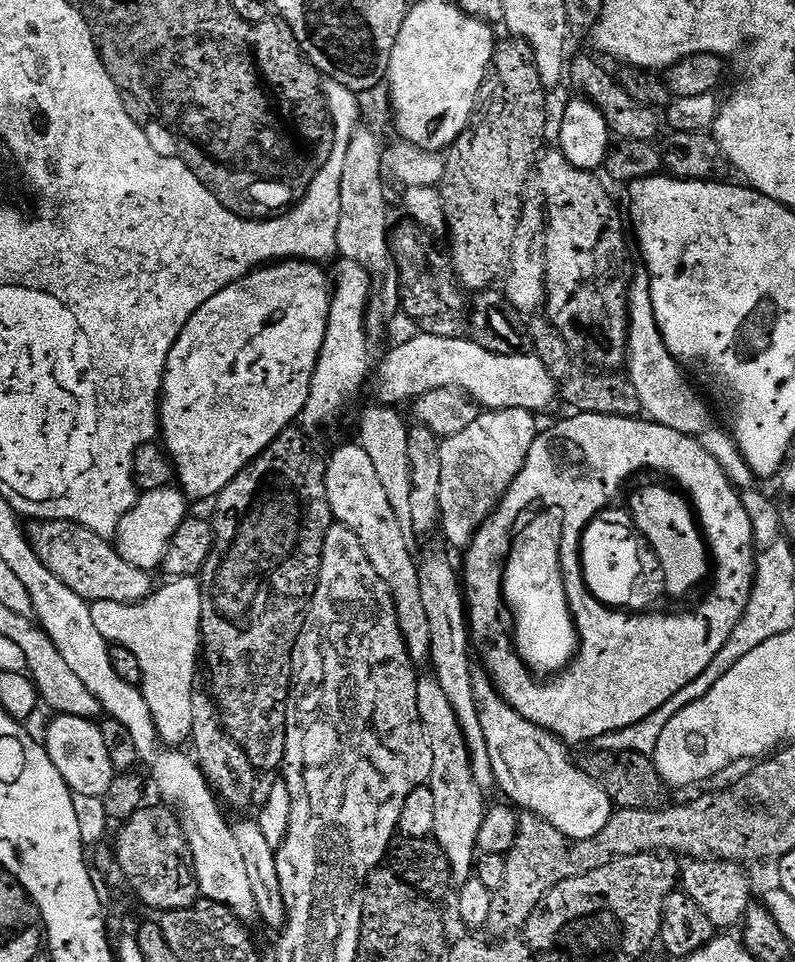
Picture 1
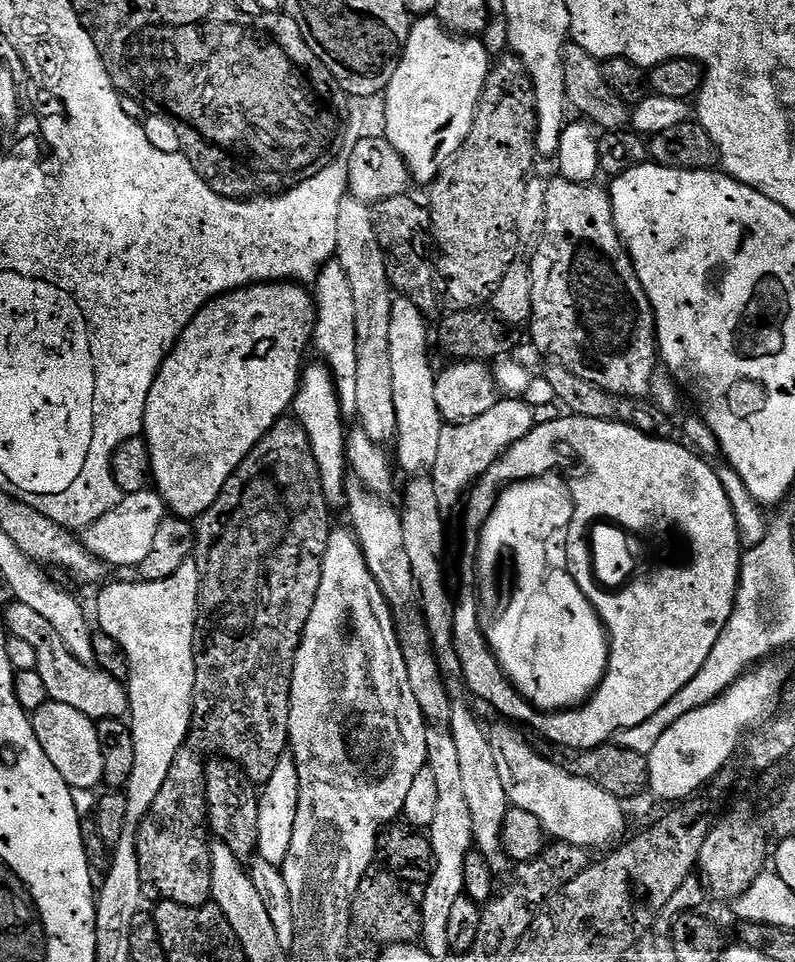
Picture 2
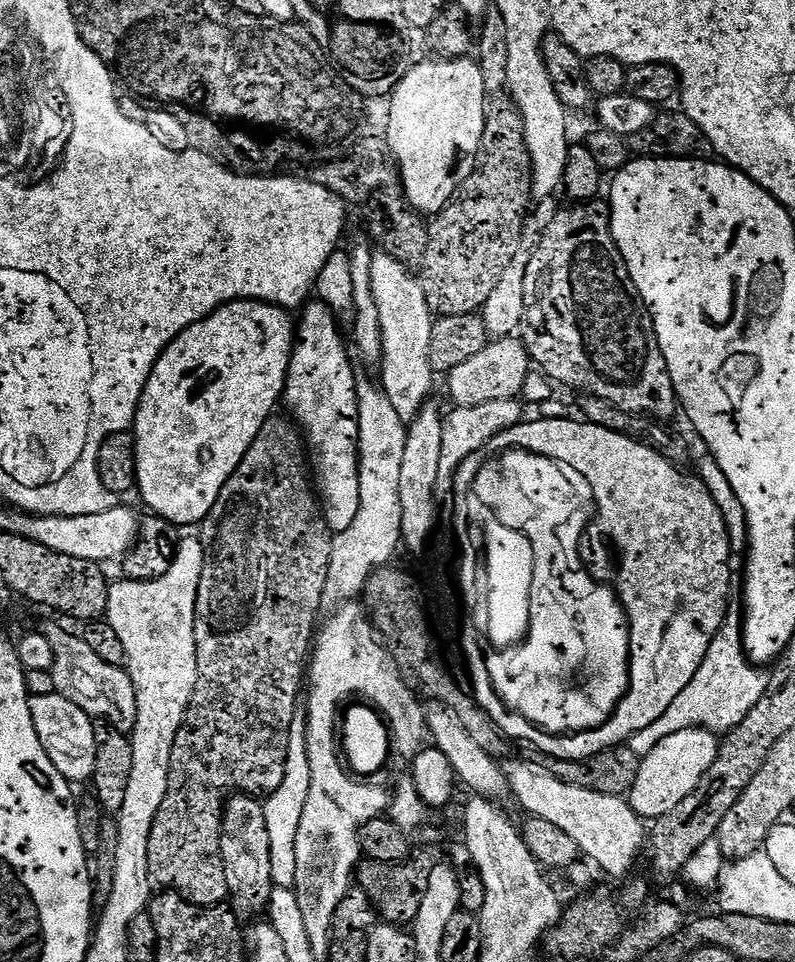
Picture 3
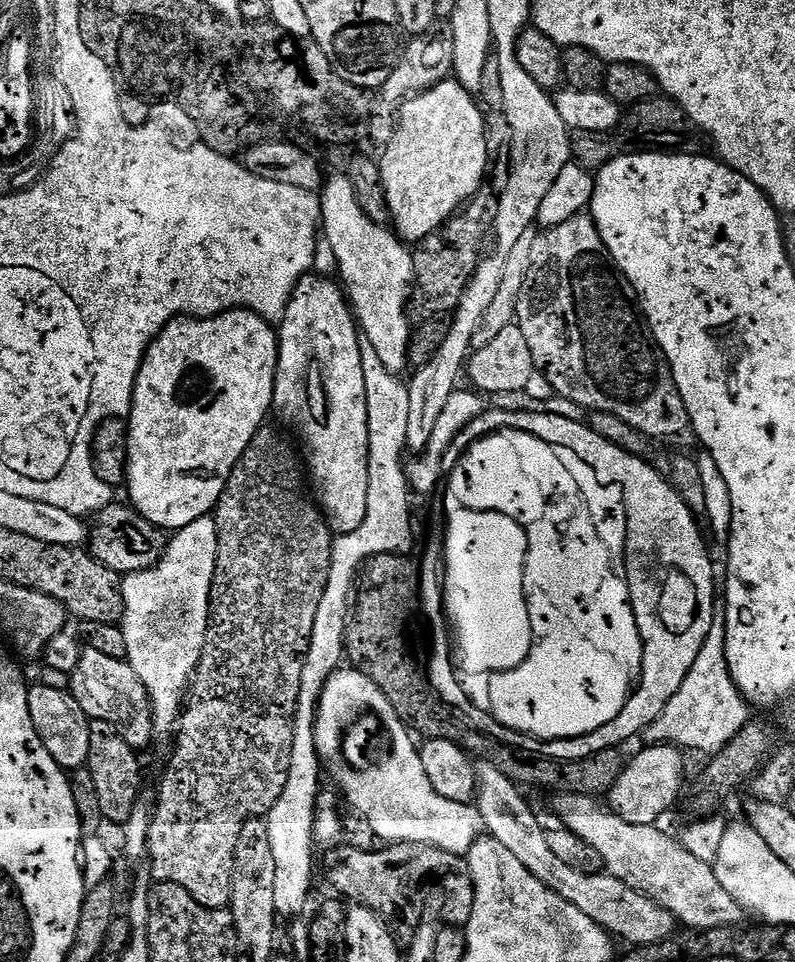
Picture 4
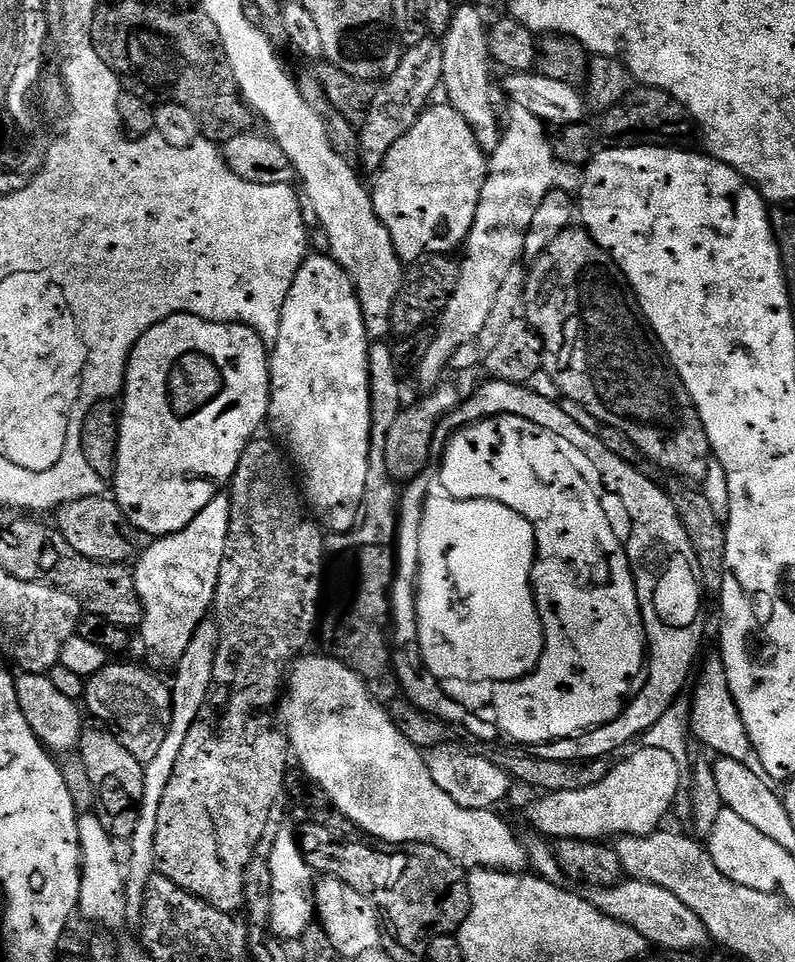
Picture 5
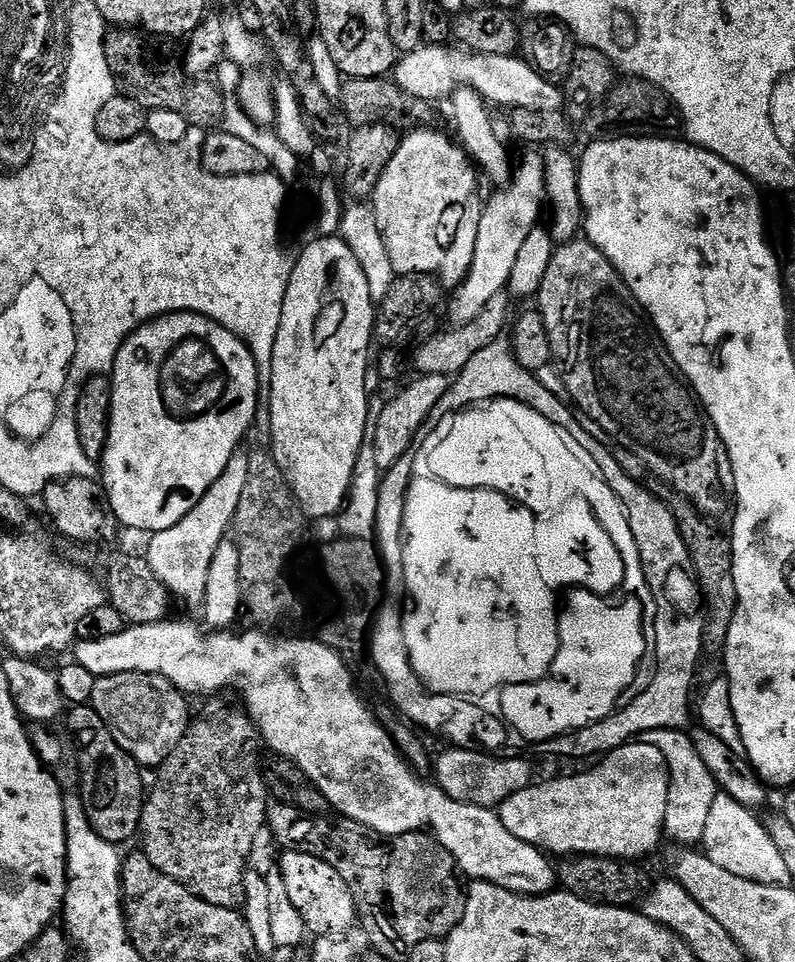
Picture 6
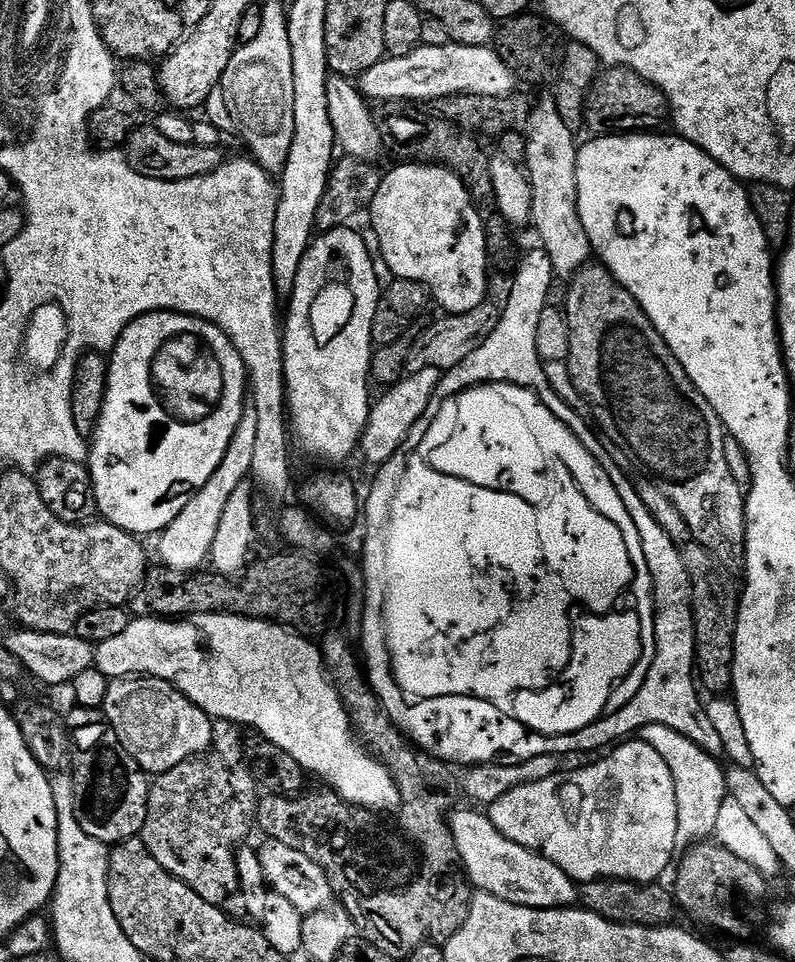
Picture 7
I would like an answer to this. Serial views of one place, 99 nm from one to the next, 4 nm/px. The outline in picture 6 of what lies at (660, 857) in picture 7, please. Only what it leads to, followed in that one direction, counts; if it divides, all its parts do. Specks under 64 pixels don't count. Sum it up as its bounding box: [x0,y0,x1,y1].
[498,742,668,861]

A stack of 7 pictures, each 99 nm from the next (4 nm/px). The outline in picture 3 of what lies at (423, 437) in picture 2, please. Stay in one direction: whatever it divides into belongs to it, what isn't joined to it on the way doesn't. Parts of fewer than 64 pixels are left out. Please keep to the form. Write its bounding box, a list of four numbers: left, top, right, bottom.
[370,254,434,422]

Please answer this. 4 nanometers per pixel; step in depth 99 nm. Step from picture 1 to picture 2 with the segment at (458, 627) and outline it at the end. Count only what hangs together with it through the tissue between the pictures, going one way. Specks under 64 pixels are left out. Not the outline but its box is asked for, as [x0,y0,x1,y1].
[400,474,510,874]

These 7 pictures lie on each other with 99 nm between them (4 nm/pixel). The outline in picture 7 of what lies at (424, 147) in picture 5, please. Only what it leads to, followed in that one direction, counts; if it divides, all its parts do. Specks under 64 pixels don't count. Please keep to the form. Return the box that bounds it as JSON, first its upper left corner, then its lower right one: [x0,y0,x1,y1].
[370,162,490,316]

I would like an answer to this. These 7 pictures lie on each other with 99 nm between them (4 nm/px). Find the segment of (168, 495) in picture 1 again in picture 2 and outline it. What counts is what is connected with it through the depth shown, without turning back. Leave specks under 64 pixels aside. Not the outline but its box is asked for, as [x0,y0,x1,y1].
[82,490,166,569]

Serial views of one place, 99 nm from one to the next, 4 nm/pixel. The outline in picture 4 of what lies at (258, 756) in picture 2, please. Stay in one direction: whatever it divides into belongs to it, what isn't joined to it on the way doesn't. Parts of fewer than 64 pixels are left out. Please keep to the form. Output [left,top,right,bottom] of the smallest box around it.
[146,426,334,908]

